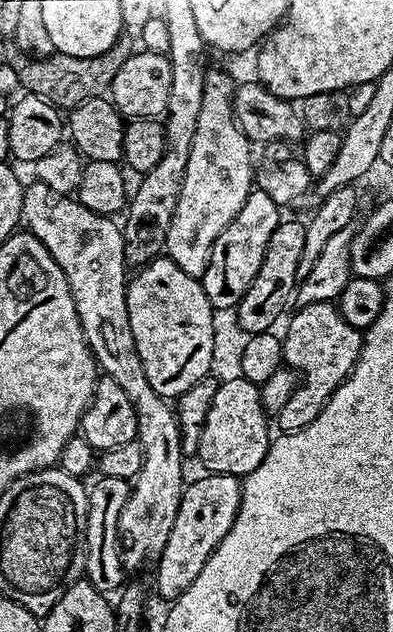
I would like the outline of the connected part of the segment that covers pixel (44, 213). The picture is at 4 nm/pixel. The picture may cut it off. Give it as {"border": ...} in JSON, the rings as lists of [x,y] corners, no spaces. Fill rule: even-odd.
{"border":[[[29,182],[22,197],[23,226],[32,232],[46,249],[50,249],[50,257],[62,269],[66,281],[74,297],[74,309],[80,318],[84,336],[92,356],[96,358],[96,366],[103,374],[109,375],[114,382],[130,397],[130,405],[134,405],[134,413],[138,417],[136,438],[142,445],[142,469],[131,480],[128,500],[118,519],[120,530],[120,556],[124,562],[125,572],[140,571],[144,566],[155,564],[160,558],[162,549],[166,549],[166,541],[170,538],[170,529],[174,529],[174,517],[178,517],[178,505],[186,486],[184,479],[185,456],[180,453],[180,427],[176,424],[176,412],[173,404],[164,396],[154,393],[154,385],[146,381],[146,369],[142,369],[142,357],[138,357],[138,349],[134,341],[134,329],[130,329],[130,313],[128,312],[128,284],[126,282],[126,264],[124,262],[124,233],[121,224],[115,218],[99,215],[80,204],[79,198],[60,195],[45,183]]]}

